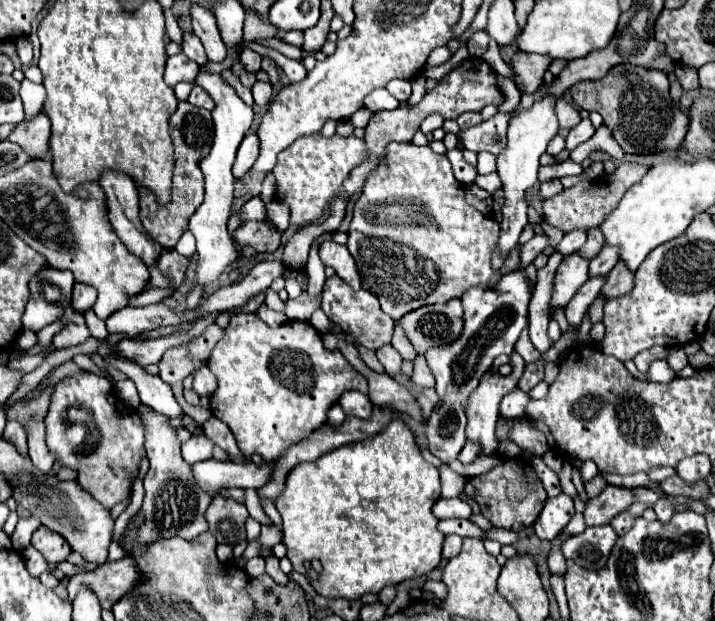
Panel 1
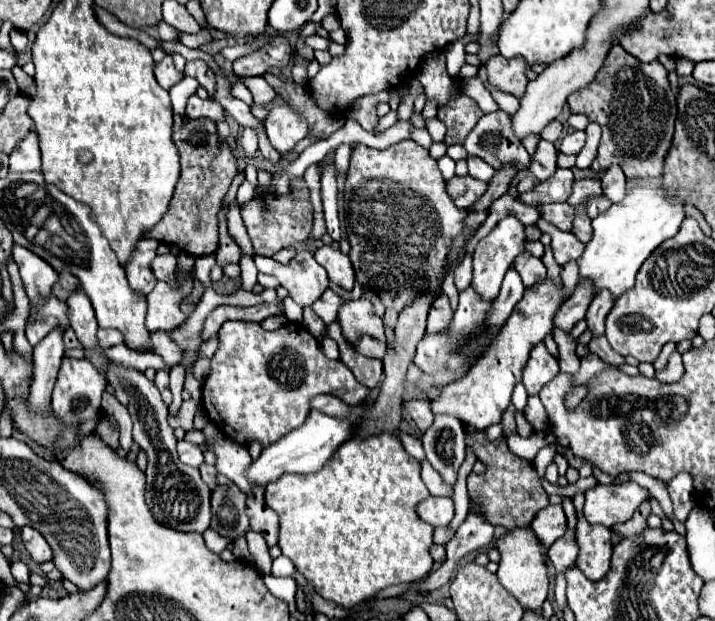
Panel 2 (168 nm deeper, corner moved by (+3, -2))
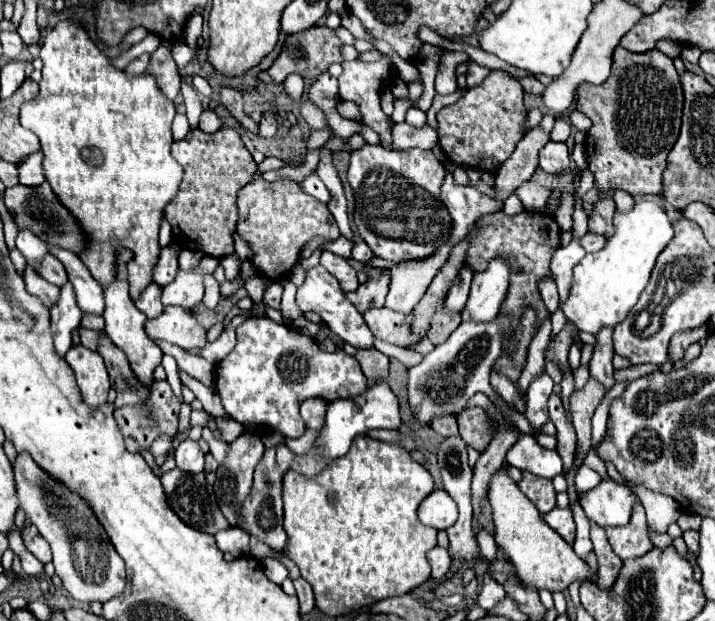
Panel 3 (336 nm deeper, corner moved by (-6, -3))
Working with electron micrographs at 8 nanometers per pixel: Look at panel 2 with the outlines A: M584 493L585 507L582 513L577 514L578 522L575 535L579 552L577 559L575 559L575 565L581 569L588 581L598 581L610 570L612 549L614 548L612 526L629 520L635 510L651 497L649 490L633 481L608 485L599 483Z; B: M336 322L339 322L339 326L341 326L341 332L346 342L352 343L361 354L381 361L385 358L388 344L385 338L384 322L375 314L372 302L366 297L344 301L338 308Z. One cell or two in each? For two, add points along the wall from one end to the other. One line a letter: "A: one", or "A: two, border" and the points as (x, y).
A: two, border (582, 512), (583, 516), (590, 523), (598, 523), (611, 528)
B: two, border (385, 341), (370, 335), (362, 335), (352, 343)

